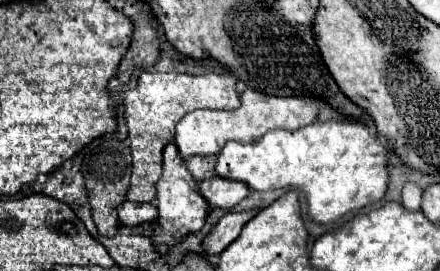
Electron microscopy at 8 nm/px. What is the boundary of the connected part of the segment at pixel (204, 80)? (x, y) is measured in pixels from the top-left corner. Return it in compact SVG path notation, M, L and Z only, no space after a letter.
M143 72L137 88L125 94L125 120L129 128L131 152L133 152L133 176L127 200L153 202L157 194L157 180L161 176L163 148L175 140L177 122L199 108L211 110L235 110L239 106L237 78L229 72L205 72L199 76L179 72Z

